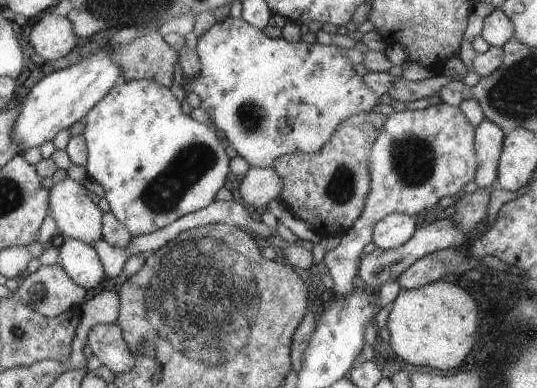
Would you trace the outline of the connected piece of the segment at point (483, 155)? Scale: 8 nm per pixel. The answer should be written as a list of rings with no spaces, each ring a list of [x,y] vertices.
[[[484,119],[476,125],[476,157],[478,169],[474,183],[478,189],[486,189],[492,185],[494,177],[498,175],[498,163],[504,147],[504,131],[496,123]]]

